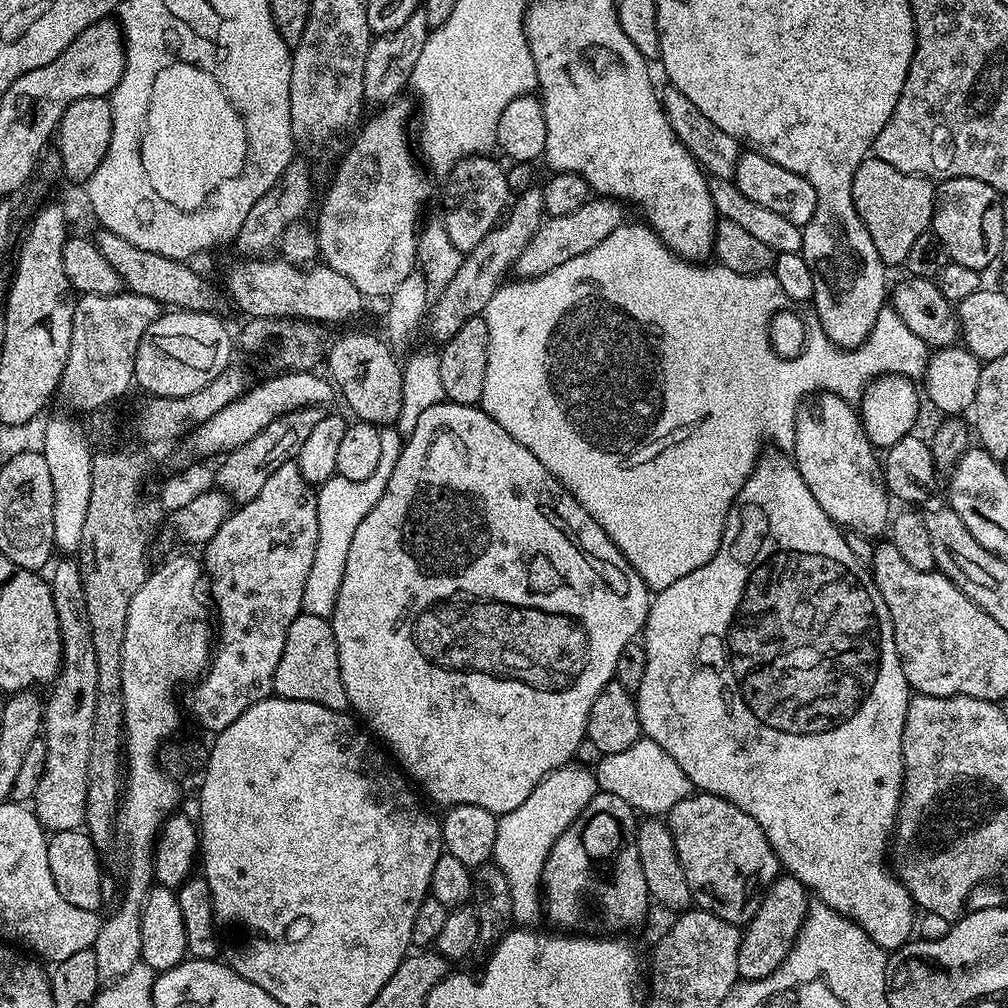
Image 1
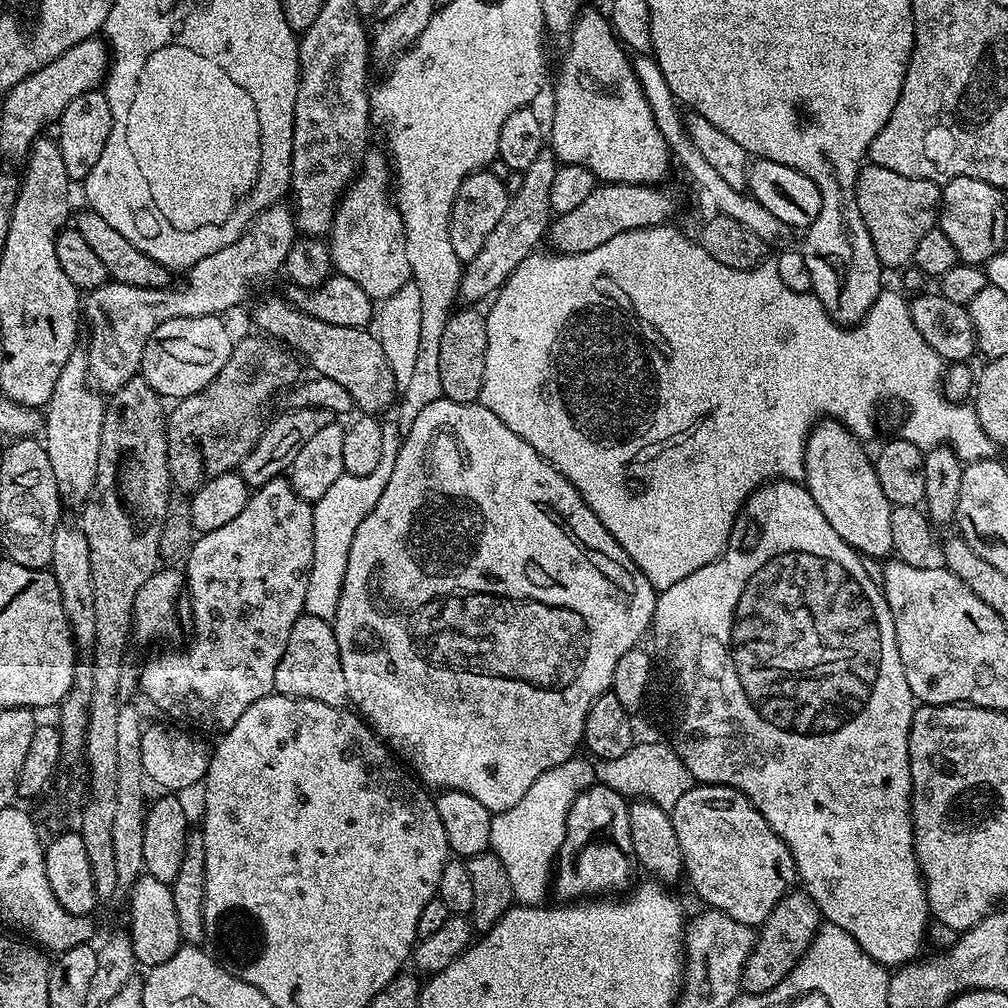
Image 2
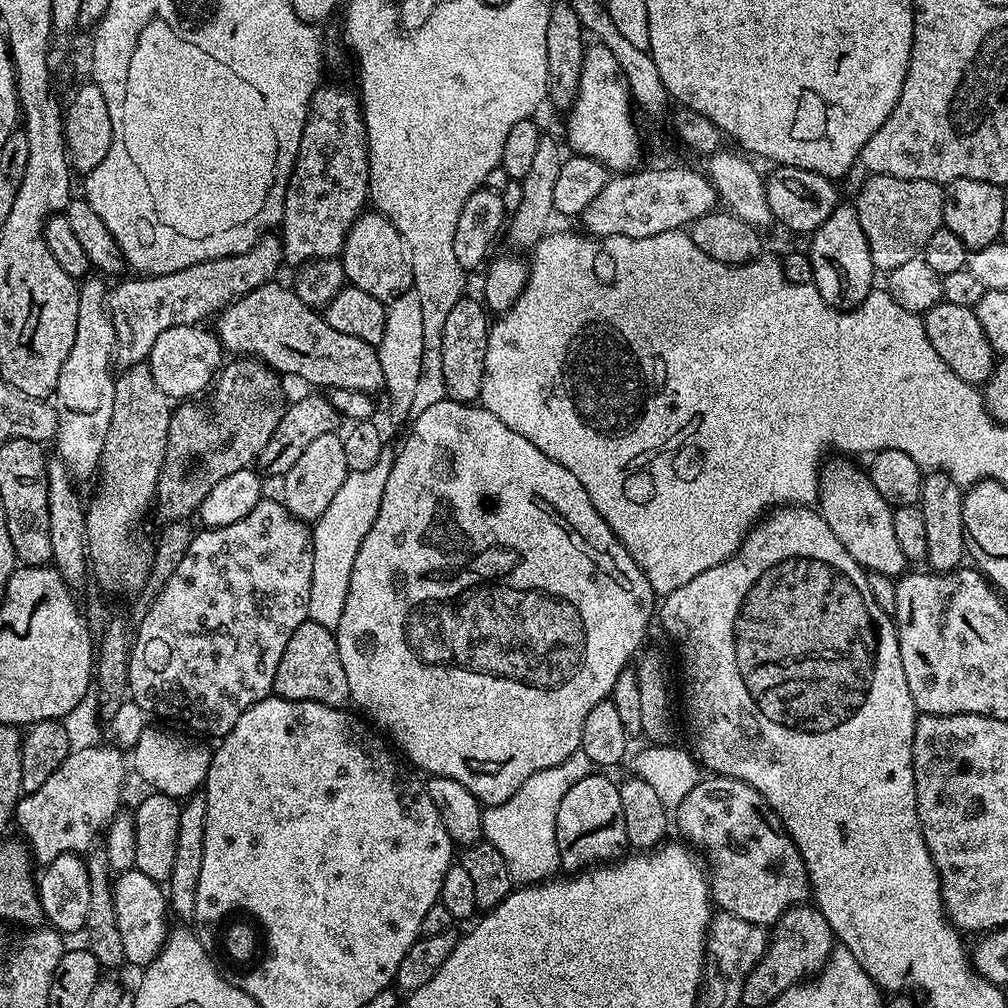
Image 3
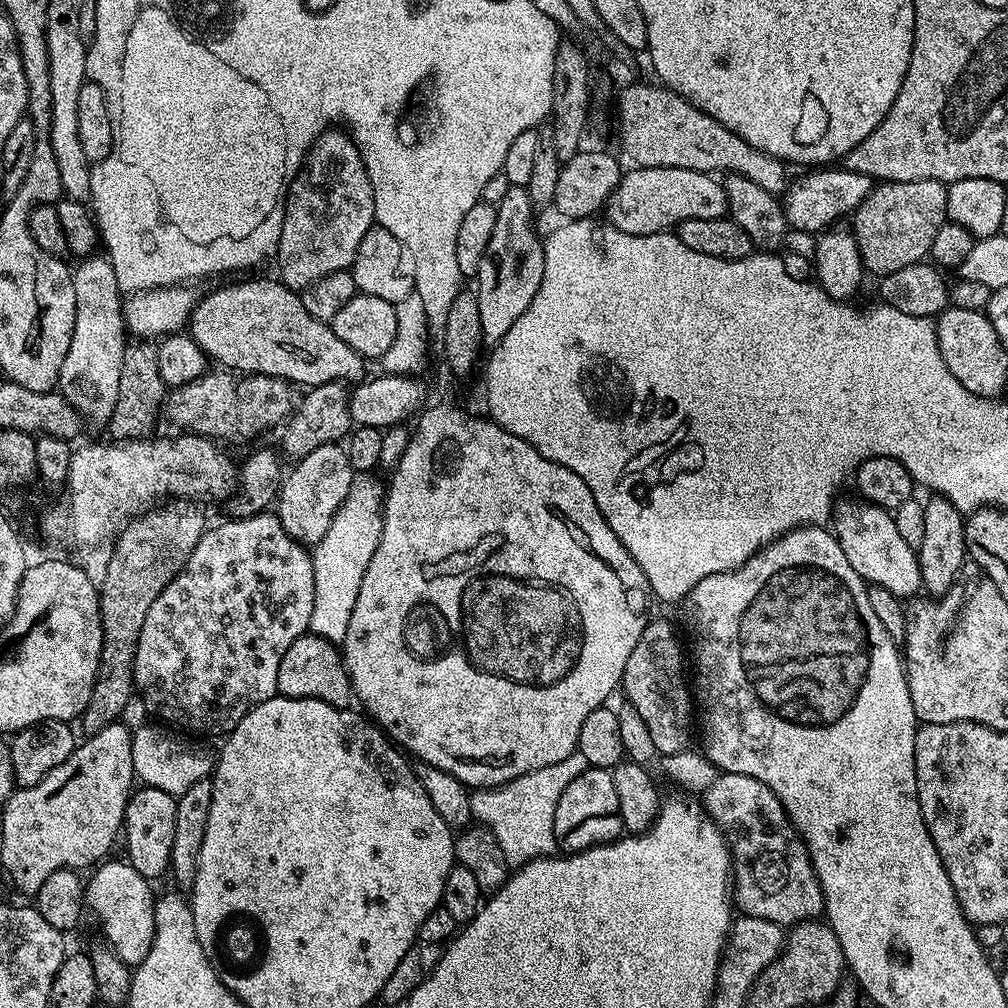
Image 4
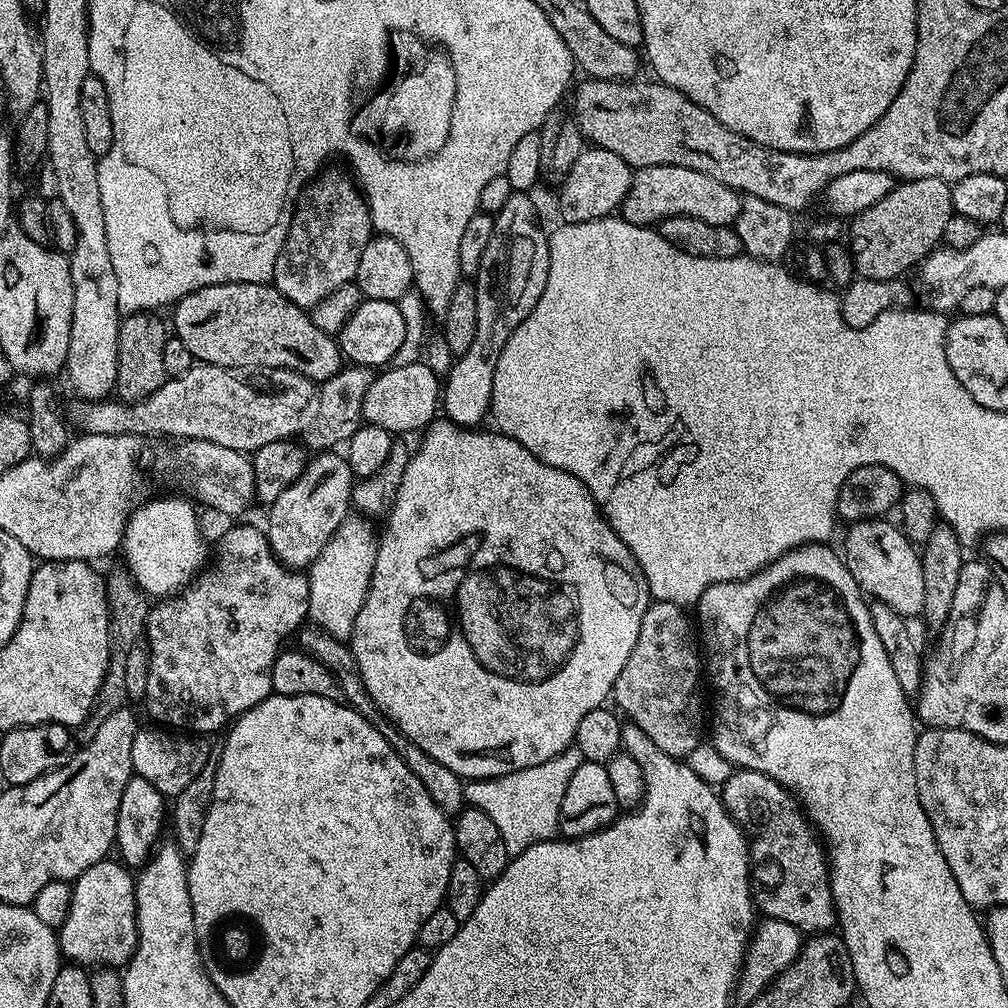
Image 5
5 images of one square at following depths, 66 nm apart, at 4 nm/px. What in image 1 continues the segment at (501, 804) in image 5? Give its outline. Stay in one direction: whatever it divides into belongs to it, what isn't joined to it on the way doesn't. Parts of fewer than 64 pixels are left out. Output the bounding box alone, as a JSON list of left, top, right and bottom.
[492,762,599,926]

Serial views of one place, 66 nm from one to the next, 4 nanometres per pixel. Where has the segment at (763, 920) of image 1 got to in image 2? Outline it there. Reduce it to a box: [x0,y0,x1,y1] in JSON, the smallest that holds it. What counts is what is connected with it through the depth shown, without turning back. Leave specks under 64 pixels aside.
[741,891,821,994]

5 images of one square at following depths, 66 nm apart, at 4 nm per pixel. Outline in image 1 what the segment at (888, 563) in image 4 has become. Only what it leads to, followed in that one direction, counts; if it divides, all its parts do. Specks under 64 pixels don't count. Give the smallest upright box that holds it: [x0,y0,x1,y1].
[794,392,890,538]

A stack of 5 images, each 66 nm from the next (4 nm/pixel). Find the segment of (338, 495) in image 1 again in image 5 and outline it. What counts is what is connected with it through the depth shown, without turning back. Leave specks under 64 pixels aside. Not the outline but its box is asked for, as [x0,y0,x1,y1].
[308,516,377,642]

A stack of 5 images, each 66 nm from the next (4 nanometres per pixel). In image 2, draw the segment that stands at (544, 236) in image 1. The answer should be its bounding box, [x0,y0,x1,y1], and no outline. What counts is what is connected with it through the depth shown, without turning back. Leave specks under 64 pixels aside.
[547,183,676,256]

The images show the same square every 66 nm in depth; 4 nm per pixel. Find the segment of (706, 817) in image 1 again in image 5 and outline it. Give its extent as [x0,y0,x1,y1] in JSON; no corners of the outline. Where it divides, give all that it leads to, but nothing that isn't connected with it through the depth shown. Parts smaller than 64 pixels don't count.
[722,768,838,934]

